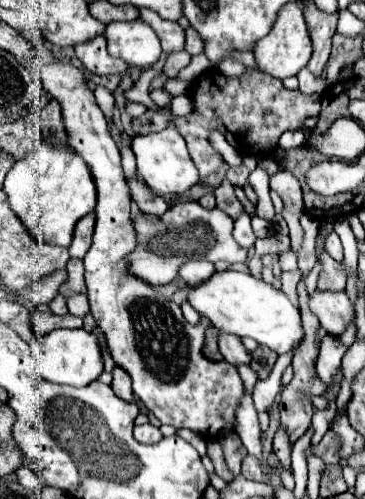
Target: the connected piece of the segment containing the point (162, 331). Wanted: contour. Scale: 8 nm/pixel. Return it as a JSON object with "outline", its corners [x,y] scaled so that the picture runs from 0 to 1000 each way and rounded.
{"outline":[[[107,116],[85,120],[74,140],[101,148],[123,168],[129,188],[167,208],[173,248],[195,297],[233,321],[260,361],[266,453],[255,493],[227,521],[233,569],[249,629],[288,669],[315,733],[337,737],[359,754],[370,794],[430,834],[441,850],[518,858],[562,878],[595,878],[644,862],[644,826],[655,818],[666,774],[644,733],[616,721],[584,725],[556,713],[556,677],[573,657],[567,637],[551,637],[551,649],[523,653],[474,601],[452,597],[419,573],[403,573],[392,561],[364,557],[342,541],[337,513],[370,501],[370,465],[353,433],[359,389],[337,353],[326,297],[299,269],[293,240],[266,212],[255,184],[238,176],[222,140],[178,124],[118,128]]]}

